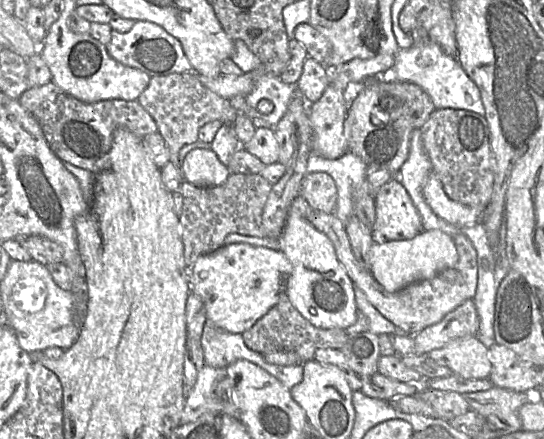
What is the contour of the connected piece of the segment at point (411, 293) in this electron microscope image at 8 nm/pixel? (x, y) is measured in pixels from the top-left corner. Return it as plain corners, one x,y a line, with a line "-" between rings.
314,210
311,224
330,239
339,262
354,286
361,289
368,301
405,334
414,336
423,329
438,323
464,301
473,299
475,296
478,278
477,252
464,234
458,234
453,238
458,253
458,262
454,267
445,269
432,278
411,283
399,291
387,292
374,279
370,271
358,262
352,251
345,225
334,214

